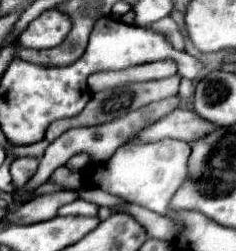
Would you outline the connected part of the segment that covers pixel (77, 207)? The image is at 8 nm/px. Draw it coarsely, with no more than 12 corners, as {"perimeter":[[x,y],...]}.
{"perimeter":[[77,199],[59,209],[59,215],[97,215],[99,207]]}

